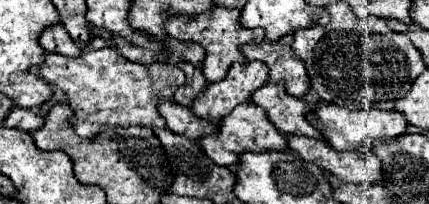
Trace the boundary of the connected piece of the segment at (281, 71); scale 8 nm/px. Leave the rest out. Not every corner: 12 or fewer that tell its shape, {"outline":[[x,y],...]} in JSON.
{"outline":[[292,35],[242,45],[250,61],[266,63],[272,83],[284,79],[290,95],[310,87],[304,63],[292,55]]}

